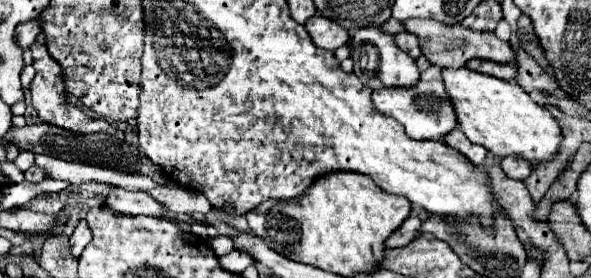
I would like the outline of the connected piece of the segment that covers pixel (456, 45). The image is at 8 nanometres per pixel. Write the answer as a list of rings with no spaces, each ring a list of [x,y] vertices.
[[[405,19],[403,21],[405,31],[419,37],[421,53],[429,59],[431,65],[437,67],[465,67],[469,59],[489,59],[497,63],[511,63],[513,61],[513,49],[507,41],[501,41],[495,37],[495,33],[479,33],[471,31],[463,25],[447,25],[439,23],[435,19]]]

